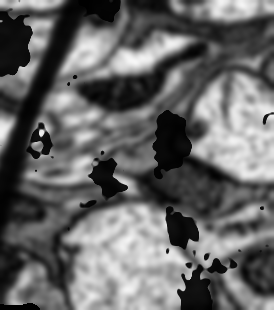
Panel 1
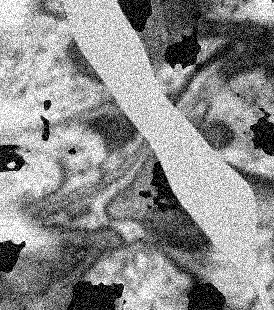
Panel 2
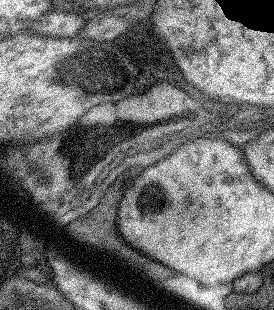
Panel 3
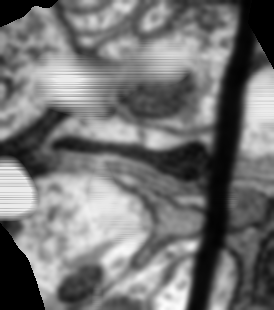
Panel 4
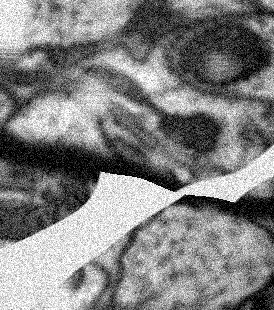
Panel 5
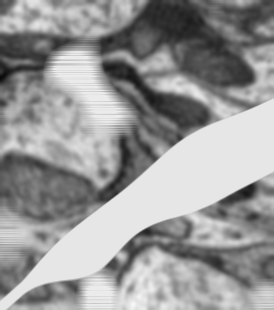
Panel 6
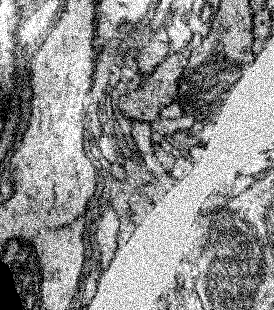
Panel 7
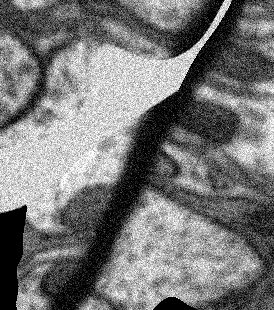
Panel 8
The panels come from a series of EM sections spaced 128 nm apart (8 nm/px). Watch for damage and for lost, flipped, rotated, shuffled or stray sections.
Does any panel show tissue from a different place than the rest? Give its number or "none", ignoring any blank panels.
7

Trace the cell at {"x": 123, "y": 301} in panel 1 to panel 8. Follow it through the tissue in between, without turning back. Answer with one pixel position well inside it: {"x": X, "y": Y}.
{"x": 150, "y": 260}

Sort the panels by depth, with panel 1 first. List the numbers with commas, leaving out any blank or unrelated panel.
1, 2, 3, 4, 5, 6, 8

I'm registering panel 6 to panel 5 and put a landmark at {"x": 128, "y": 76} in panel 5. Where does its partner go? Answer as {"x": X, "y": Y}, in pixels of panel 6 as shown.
{"x": 123, "y": 65}

